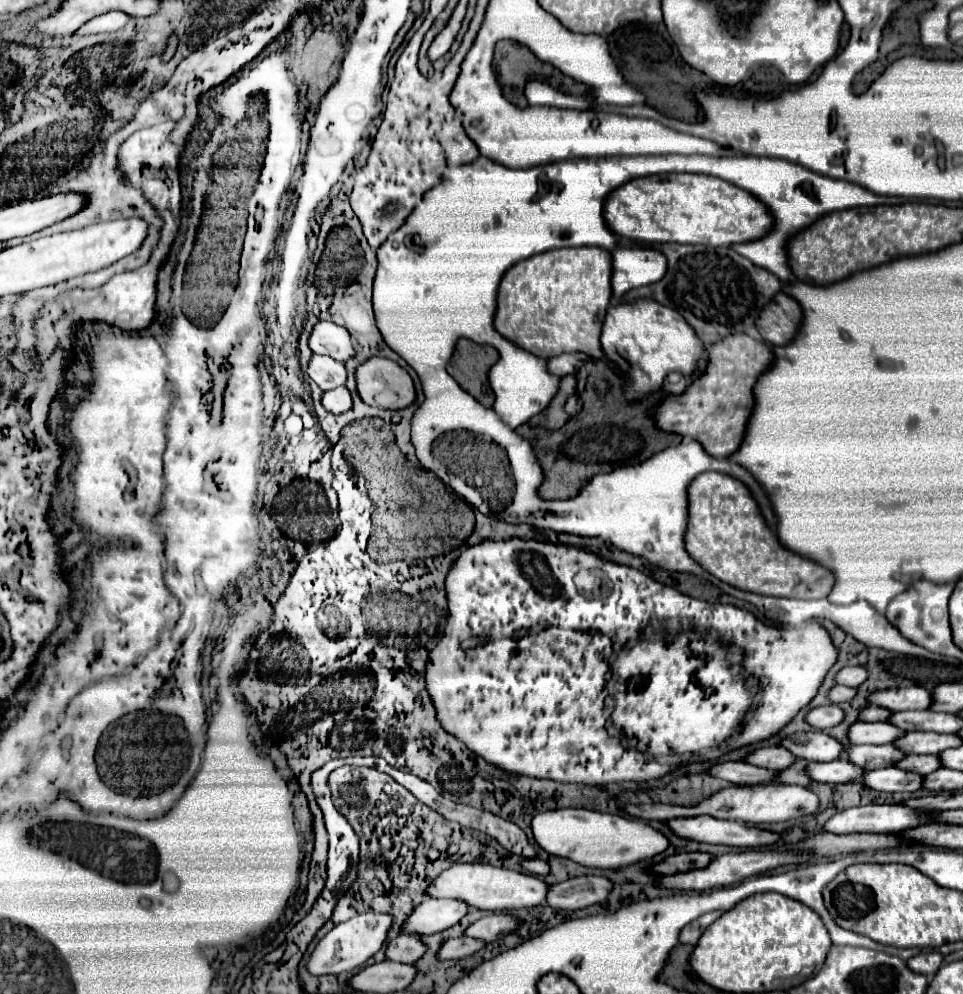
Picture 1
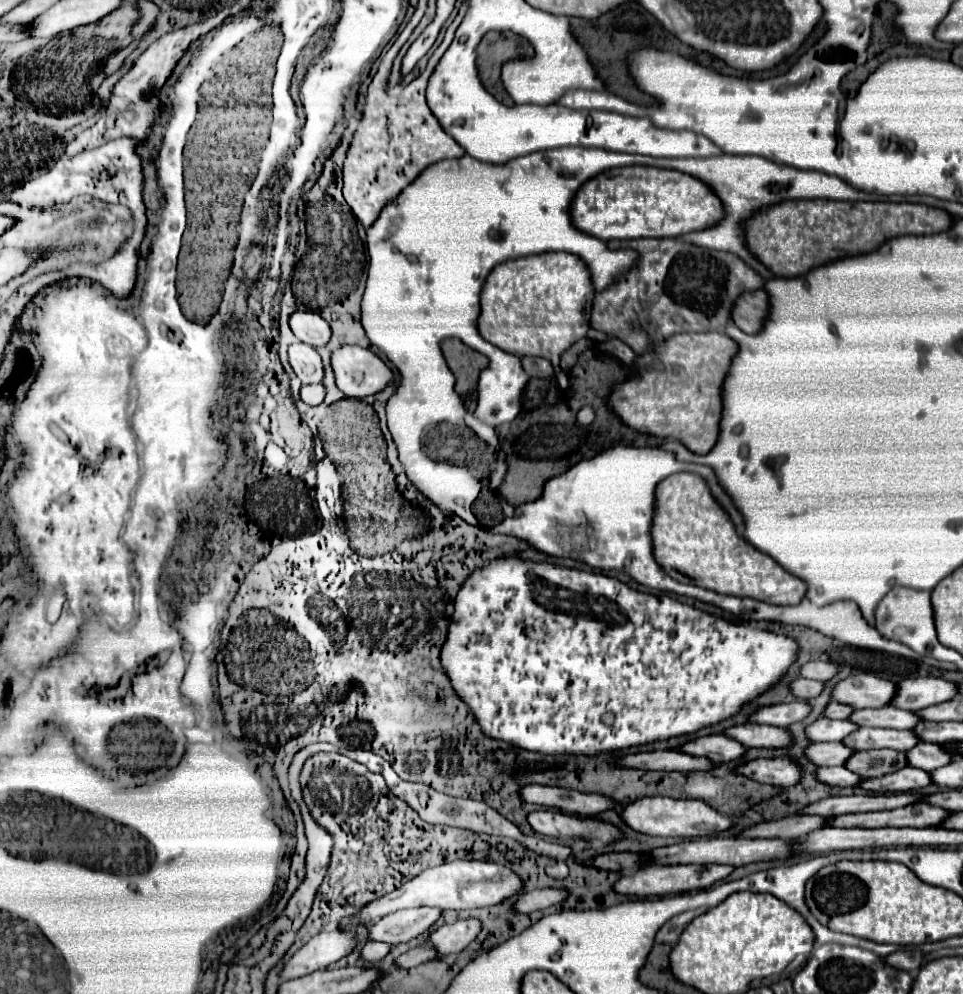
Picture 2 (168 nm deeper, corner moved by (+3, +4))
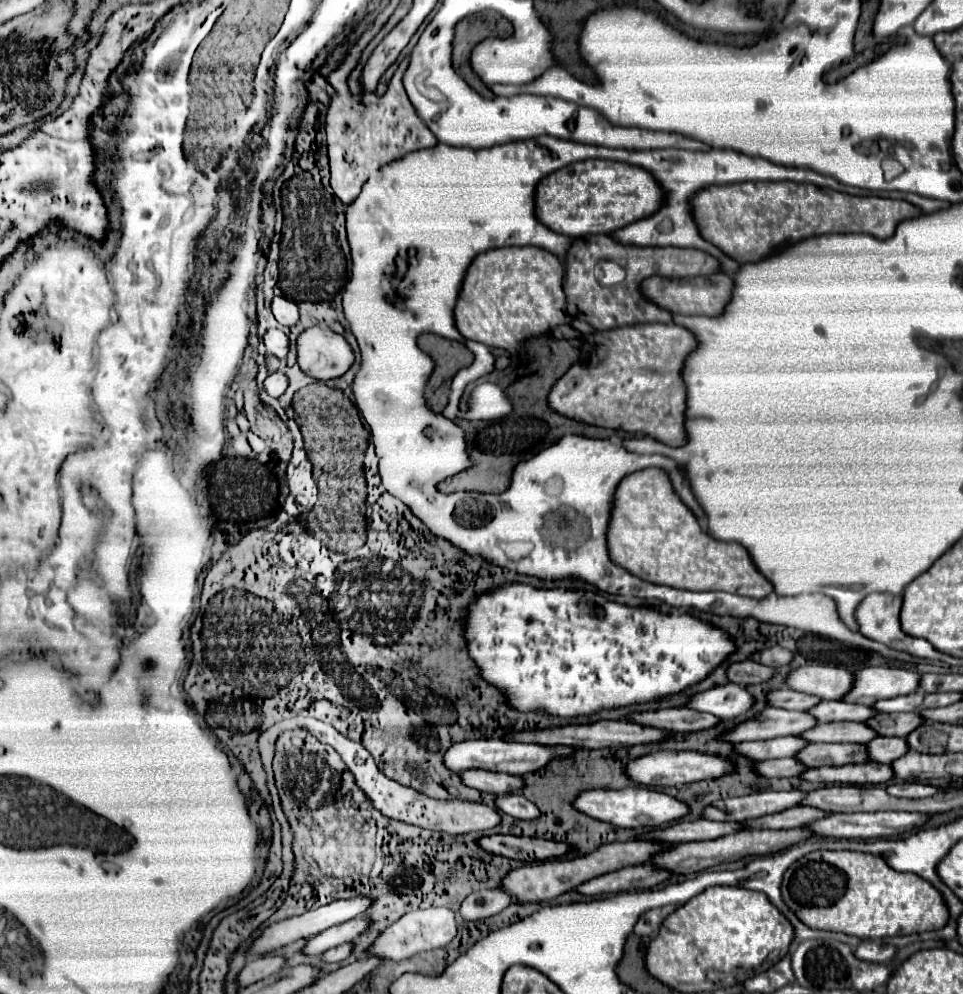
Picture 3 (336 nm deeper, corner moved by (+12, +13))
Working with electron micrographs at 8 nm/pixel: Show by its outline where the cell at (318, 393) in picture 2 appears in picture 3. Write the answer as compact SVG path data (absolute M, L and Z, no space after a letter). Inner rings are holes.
M281 371L271 373L271 375L265 379L265 383L263 383L263 391L265 391L267 395L271 395L271 397L283 395L285 389L287 389L287 377L285 377Z

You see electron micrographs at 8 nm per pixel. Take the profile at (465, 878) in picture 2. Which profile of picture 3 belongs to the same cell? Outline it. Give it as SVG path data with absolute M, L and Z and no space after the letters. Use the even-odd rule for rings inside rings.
M367 897L339 899L339 901L333 901L333 903L325 905L325 907L319 907L319 909L315 909L315 911L307 911L307 913L303 913L303 915L295 915L295 917L283 919L283 921L279 921L279 923L273 923L273 925L269 925L267 929L263 929L263 933L251 943L251 947L249 947L247 953L249 953L249 955L255 955L255 957L261 957L261 955L267 955L267 953L271 953L271 951L277 951L277 949L281 949L281 947L285 947L285 945L289 945L289 943L293 943L293 941L297 941L297 939L309 939L309 937L317 935L319 931L325 931L325 929L329 929L329 927L333 927L333 925L339 925L339 923L345 923L345 921L349 921L349 919L355 919L357 915L361 915L363 911L367 911L369 903L371 903L371 901L369 901Z

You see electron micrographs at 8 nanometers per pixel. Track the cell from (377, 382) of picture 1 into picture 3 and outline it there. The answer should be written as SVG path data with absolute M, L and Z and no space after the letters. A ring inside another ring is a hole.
M313 325L297 337L297 363L309 377L327 381L343 375L351 367L353 351L327 325Z

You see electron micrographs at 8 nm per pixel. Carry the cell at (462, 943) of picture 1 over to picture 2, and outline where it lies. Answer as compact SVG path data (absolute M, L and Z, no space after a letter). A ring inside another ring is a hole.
M416 946L412 950L408 950L406 954L402 954L396 962L398 966L402 968L414 968L414 966L420 966L424 962L432 962L436 960L438 956L434 956L434 948L426 948L426 946Z

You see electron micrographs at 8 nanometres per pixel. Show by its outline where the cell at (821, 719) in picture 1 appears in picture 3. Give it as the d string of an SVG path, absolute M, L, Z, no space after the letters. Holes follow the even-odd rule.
M727 683L693 695L685 707L701 713L711 713L719 719L731 719L743 715L751 705L753 705L753 697L743 687L735 683Z

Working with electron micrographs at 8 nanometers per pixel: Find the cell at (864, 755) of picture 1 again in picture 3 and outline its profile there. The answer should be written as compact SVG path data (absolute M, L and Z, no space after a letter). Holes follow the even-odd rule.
M775 737L775 739L765 739L765 741L745 741L733 747L735 755L747 757L747 759L775 759L775 757L793 757L801 747L805 747L807 741L799 737Z

